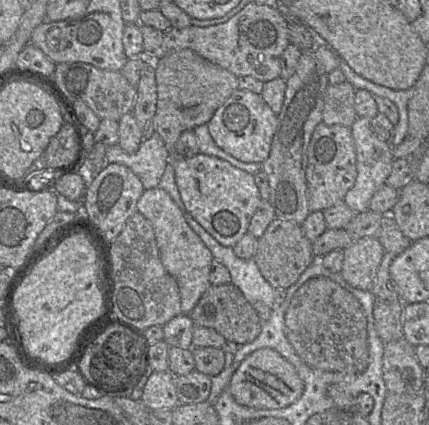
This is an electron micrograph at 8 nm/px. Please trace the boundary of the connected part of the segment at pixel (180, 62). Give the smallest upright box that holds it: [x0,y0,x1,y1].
[154,48,238,155]

